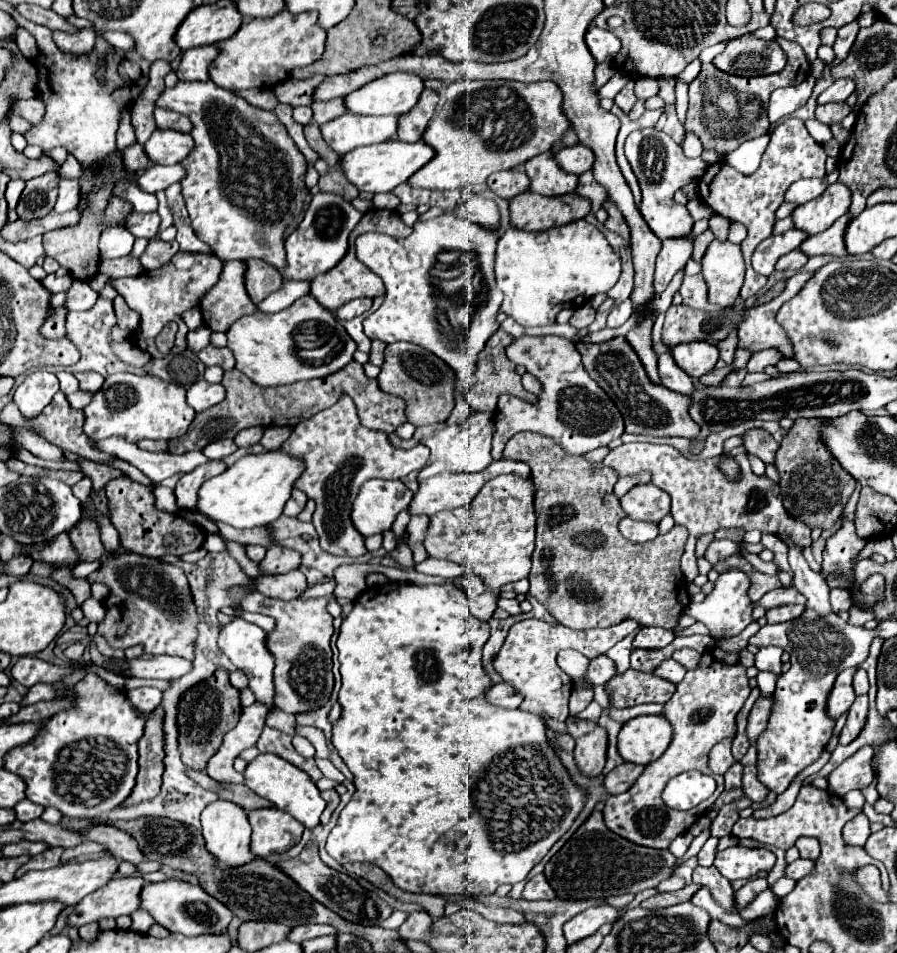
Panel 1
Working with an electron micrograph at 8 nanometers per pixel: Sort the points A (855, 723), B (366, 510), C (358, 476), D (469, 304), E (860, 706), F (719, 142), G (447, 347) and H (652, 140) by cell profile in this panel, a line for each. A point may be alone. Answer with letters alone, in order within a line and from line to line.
A E
B
C
D G
F
H

